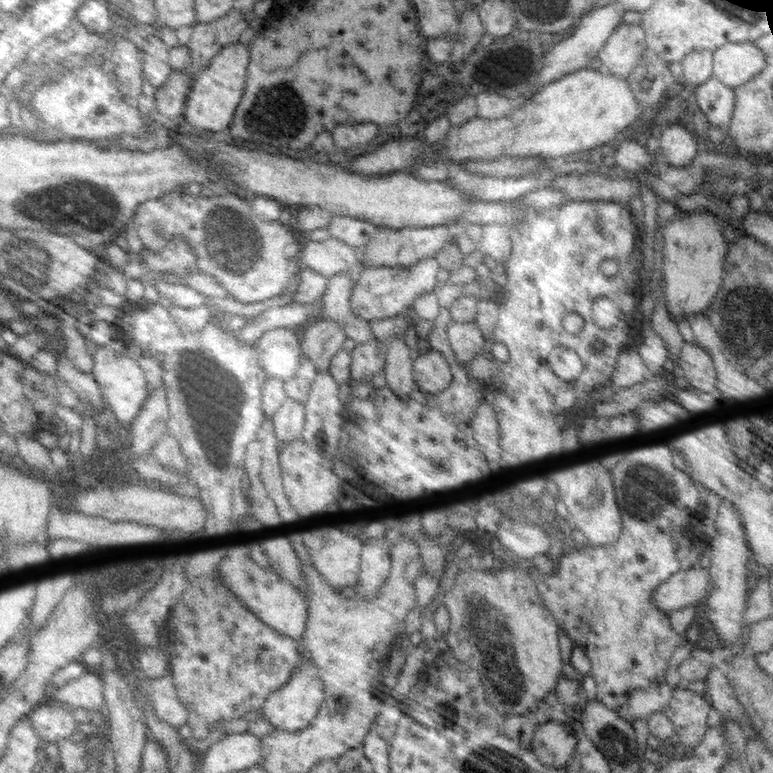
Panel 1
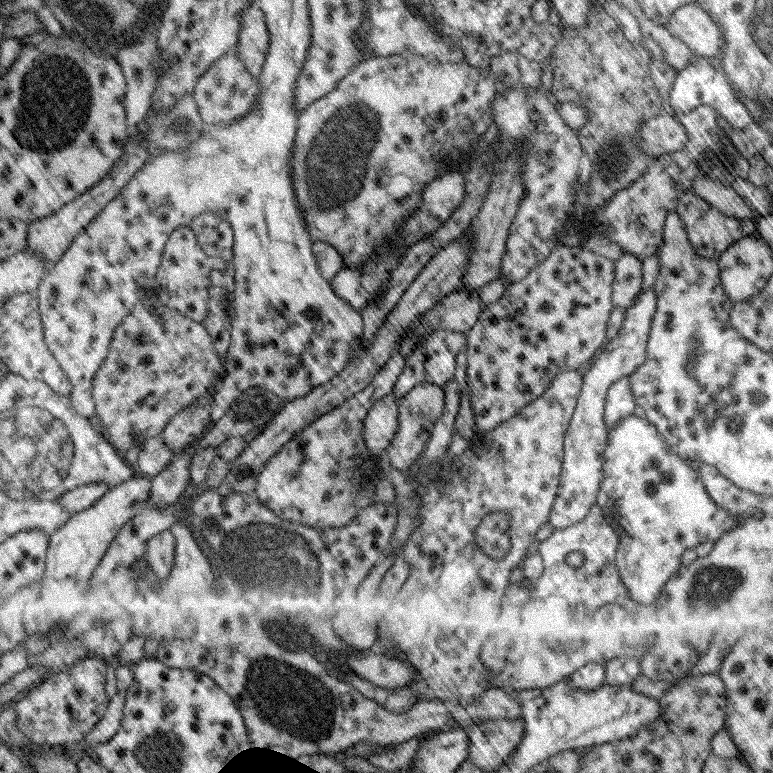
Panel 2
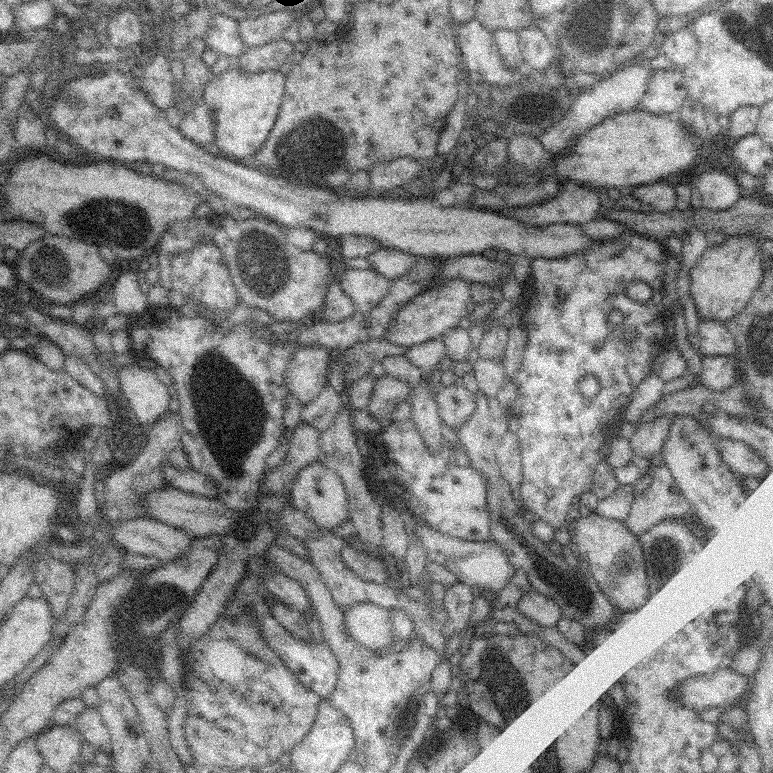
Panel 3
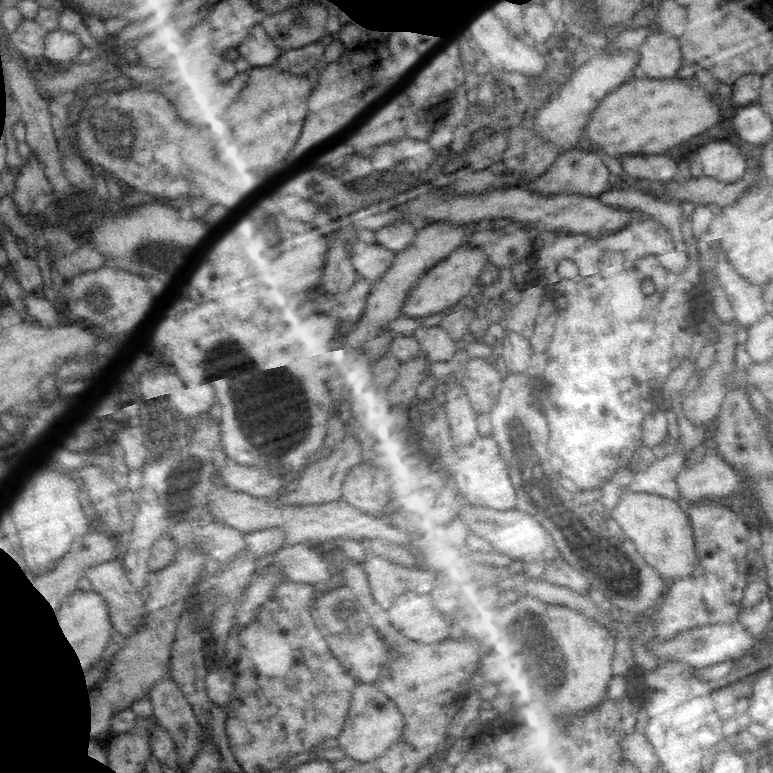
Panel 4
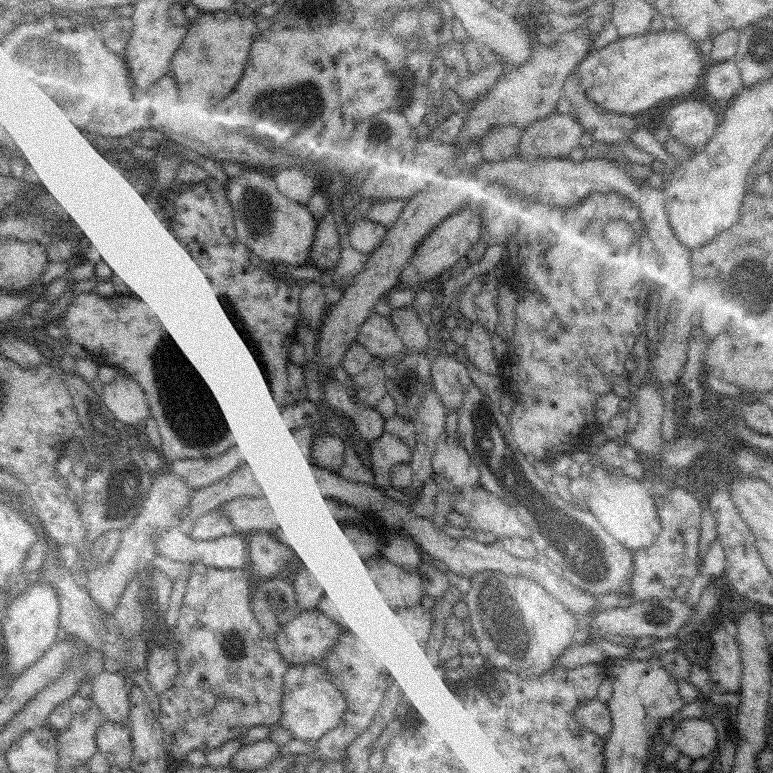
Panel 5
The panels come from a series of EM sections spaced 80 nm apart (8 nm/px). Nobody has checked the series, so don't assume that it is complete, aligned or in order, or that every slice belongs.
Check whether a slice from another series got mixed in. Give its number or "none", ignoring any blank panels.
2

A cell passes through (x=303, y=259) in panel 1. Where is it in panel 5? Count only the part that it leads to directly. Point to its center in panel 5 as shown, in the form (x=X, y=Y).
(x=366, y=236)

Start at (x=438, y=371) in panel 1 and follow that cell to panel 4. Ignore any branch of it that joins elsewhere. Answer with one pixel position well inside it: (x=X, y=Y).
(x=482, y=383)

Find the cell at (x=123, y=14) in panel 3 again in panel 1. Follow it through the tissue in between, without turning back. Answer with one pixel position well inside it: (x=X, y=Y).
(x=94, y=15)

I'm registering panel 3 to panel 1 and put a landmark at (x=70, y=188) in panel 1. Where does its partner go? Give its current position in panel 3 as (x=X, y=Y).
(x=99, y=201)

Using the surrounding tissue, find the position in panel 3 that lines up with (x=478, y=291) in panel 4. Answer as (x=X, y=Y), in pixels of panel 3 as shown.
(x=473, y=316)

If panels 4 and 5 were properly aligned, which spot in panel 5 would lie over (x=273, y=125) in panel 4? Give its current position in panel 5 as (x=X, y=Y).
(x=219, y=67)

